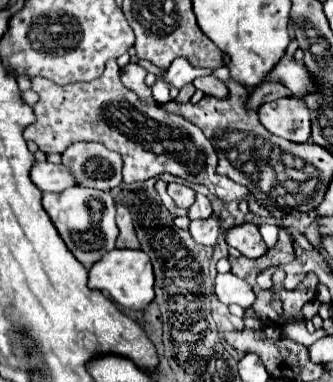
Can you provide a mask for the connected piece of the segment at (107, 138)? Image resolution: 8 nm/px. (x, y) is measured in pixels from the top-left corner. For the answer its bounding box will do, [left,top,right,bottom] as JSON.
[25,60,249,200]

